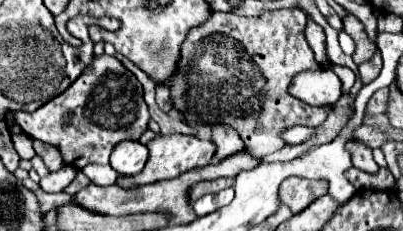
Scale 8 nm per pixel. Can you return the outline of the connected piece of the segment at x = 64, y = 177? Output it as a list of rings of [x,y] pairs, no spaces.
[[[61,167],[59,171],[53,171],[53,173],[49,173],[47,177],[43,177],[41,179],[41,187],[43,187],[43,191],[47,191],[47,193],[57,193],[57,191],[63,191],[71,181],[73,181],[73,177],[75,177],[75,167]]]

